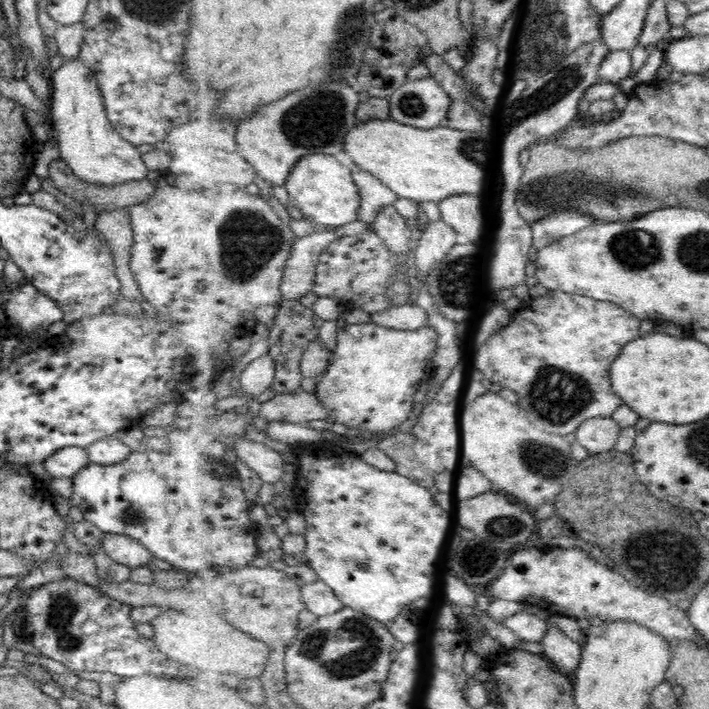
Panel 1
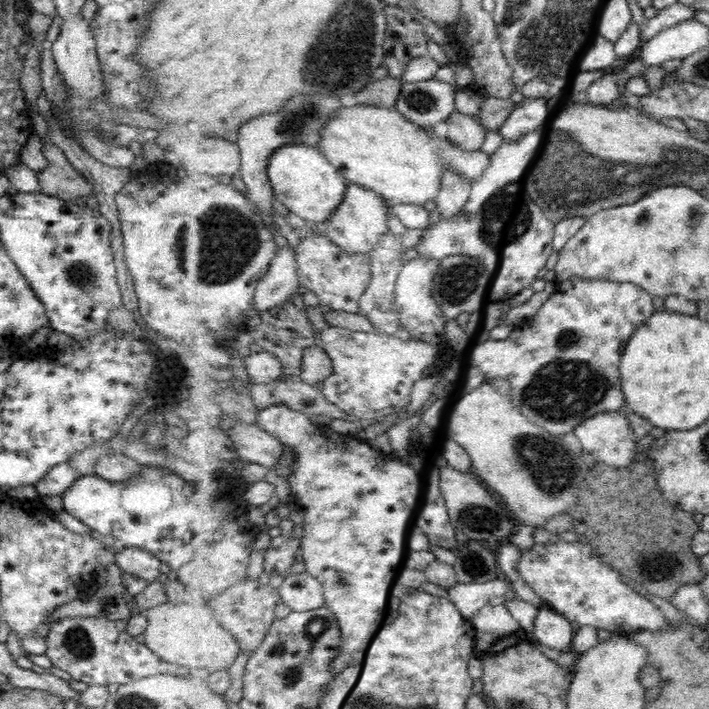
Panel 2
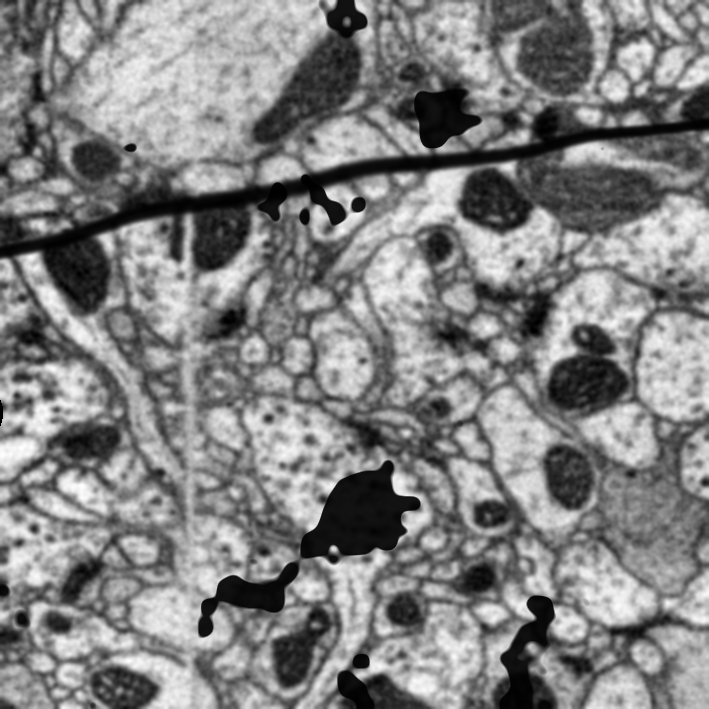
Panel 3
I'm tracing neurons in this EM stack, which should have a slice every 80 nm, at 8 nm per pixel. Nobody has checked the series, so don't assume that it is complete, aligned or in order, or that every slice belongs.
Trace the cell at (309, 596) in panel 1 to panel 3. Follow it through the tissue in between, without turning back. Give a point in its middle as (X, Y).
(310, 584)

